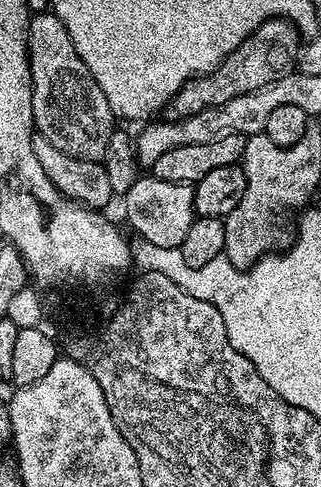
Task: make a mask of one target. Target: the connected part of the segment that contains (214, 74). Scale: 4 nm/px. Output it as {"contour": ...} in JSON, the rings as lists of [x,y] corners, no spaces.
{"contour":[[[280,18],[265,20],[241,46],[233,49],[233,53],[229,53],[229,57],[215,70],[187,80],[186,85],[167,103],[166,118],[193,117],[193,113],[201,113],[201,109],[225,105],[225,101],[233,101],[233,97],[241,97],[241,93],[265,89],[270,83],[281,81],[281,77],[294,75],[300,50],[301,36],[294,23]]]}

